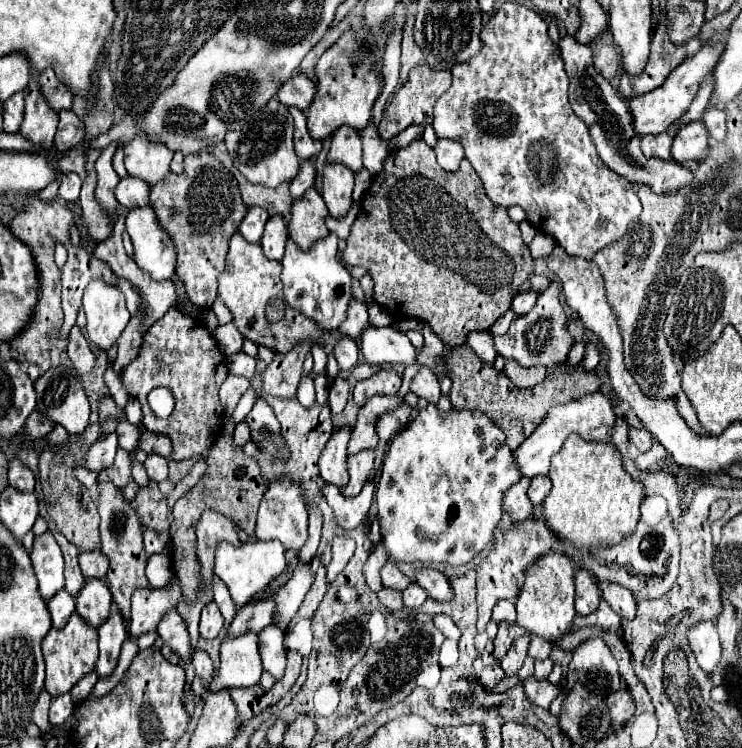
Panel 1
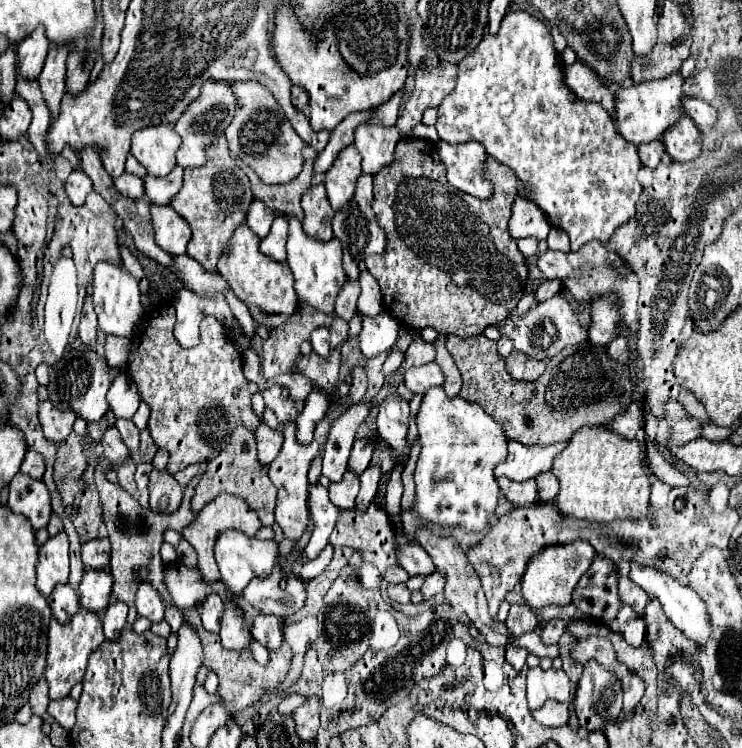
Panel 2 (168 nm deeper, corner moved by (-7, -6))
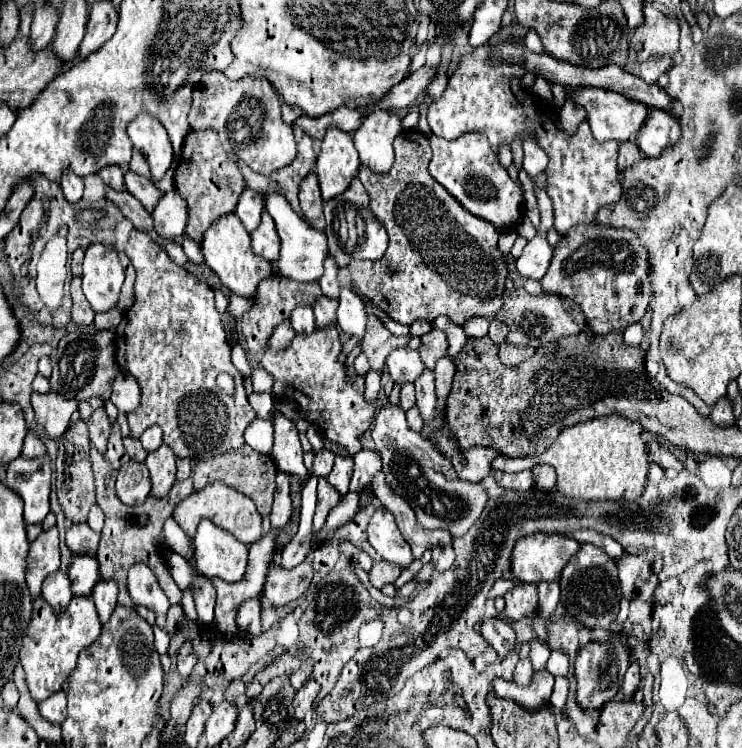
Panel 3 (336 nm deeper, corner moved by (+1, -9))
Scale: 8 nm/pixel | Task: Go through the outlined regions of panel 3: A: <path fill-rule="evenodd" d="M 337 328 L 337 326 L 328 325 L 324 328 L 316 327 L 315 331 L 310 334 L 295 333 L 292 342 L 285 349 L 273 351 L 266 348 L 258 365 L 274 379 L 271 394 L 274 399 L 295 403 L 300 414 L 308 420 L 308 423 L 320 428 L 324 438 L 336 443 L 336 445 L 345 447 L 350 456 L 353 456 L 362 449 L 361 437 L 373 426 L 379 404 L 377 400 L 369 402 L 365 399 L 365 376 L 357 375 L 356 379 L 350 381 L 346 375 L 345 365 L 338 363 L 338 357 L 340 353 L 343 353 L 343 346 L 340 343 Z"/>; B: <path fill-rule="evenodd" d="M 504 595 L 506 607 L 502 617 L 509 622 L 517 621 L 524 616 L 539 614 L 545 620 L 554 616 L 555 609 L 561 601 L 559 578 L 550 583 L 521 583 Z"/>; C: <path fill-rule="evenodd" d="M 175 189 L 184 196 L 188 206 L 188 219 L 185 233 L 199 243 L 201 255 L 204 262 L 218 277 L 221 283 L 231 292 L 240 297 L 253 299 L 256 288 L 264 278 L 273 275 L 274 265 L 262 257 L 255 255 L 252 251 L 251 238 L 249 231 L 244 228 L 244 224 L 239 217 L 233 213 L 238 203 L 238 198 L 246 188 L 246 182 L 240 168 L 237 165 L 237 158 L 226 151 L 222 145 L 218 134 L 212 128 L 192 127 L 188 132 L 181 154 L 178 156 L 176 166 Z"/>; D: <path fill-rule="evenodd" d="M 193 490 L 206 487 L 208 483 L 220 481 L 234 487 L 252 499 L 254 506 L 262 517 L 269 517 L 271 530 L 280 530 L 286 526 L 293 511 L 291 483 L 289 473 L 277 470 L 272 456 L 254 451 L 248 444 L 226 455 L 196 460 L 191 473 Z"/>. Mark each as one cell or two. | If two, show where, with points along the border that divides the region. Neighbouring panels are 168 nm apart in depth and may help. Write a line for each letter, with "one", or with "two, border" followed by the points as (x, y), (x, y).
A: one
B: two, border (538, 584), (538, 599), (537, 613)
C: two, border (232, 212), (220, 215), (203, 232), (199, 243)
D: two, border (278, 471), (275, 474), (269, 516)

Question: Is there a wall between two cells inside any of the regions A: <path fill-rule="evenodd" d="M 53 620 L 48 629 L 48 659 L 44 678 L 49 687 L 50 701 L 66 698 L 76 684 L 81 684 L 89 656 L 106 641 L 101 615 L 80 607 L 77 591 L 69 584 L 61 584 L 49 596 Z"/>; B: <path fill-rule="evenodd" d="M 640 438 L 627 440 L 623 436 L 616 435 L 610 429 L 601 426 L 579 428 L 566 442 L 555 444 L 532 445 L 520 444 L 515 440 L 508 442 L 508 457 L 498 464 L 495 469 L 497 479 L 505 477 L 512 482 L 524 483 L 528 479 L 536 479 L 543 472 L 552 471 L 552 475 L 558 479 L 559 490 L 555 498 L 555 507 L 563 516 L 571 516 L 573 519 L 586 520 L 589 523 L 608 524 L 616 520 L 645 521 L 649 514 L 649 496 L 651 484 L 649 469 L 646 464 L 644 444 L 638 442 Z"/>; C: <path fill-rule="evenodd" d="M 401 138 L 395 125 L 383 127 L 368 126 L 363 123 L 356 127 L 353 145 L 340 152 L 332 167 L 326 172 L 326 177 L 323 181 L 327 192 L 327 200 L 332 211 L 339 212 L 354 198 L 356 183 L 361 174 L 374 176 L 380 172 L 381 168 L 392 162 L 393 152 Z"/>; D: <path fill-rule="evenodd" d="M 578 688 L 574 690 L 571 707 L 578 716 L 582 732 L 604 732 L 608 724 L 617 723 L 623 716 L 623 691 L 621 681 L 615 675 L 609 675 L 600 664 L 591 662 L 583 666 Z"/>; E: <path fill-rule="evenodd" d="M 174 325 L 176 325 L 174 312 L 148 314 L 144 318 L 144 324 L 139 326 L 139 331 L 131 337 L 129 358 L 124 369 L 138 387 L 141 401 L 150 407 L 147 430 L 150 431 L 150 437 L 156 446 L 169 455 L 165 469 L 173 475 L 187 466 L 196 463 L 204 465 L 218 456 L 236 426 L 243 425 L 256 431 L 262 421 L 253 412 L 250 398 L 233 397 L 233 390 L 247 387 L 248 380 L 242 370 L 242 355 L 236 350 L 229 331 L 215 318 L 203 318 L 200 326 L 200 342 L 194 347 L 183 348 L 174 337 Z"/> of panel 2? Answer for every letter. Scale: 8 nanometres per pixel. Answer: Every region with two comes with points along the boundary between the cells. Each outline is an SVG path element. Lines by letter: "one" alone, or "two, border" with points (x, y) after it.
A: two, border (81, 607), (66, 623), (59, 623), (53, 619)
B: two, border (569, 441), (553, 460), (551, 470)
C: two, border (353, 145), (359, 154), (361, 171), (363, 173)
D: one
E: one

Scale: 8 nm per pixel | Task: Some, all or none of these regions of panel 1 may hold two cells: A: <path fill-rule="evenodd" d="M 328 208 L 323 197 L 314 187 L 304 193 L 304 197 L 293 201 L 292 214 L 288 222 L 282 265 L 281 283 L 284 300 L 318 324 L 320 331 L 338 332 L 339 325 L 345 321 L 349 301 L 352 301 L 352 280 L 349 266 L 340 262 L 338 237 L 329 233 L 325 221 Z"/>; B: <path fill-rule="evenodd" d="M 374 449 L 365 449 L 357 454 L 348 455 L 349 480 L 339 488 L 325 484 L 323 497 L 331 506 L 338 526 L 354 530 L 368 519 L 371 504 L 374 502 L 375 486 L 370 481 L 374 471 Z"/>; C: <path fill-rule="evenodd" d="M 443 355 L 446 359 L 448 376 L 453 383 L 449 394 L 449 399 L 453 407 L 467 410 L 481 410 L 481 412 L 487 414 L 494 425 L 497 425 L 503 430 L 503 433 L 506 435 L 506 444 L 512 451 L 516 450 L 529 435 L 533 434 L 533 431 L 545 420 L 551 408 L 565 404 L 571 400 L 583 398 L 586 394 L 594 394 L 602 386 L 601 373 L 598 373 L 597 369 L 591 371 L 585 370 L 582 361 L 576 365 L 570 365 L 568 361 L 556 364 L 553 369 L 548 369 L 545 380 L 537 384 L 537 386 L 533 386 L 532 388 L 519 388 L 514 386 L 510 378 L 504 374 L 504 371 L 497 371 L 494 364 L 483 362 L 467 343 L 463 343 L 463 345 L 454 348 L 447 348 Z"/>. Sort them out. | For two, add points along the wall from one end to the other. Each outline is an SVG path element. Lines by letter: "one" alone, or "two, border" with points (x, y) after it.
A: two, border (330, 233), (317, 239), (307, 249), (303, 249), (290, 236), (288, 237)
B: two, border (369, 480), (362, 485), (360, 492), (353, 496), (345, 496), (339, 488)
C: one

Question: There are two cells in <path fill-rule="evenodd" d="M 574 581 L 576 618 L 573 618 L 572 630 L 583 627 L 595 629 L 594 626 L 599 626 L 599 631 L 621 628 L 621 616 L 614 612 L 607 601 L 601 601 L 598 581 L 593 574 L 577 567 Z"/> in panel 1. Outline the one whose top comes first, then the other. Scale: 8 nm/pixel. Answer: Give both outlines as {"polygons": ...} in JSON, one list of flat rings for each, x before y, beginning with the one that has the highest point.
{"polygons":[[[577,567,574,575,574,603,576,614,588,616,597,610,601,601,601,592,597,579,588,570]],[[600,601,599,607,592,614,588,616,576,614,576,618,573,618,572,630,583,627,595,629,594,626,599,626,599,631,616,631,621,628,621,622,621,616,614,612,608,602]]]}

